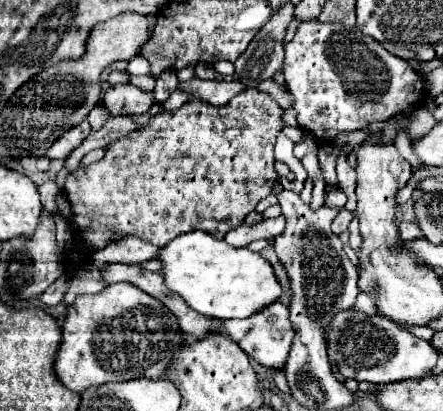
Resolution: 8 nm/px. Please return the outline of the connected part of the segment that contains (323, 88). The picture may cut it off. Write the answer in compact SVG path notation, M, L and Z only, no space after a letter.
M308 21L308 23L302 23L294 35L294 39L290 43L286 43L286 59L284 59L284 67L282 67L282 73L286 77L286 87L288 91L294 95L294 111L296 111L296 117L298 117L298 123L304 131L312 133L318 141L326 143L326 141L332 141L340 131L354 131L354 129L364 129L366 125L374 123L374 121L386 121L394 115L410 115L424 99L424 79L408 65L408 61L404 59L398 59L394 57L392 53L388 53L378 41L374 41L372 37L366 37L362 35L356 27L348 27L348 25L338 25L338 23L320 23L320 21Z

